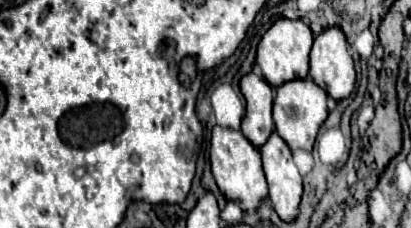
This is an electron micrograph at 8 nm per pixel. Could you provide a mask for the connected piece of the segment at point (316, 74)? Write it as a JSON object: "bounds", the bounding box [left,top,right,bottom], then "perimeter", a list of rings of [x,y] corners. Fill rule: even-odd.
{"bounds":[311,28,355,100],"perimeter":[[[327,28],[311,48],[311,80],[333,100],[347,98],[355,88],[355,68],[349,44],[339,28]]]}

